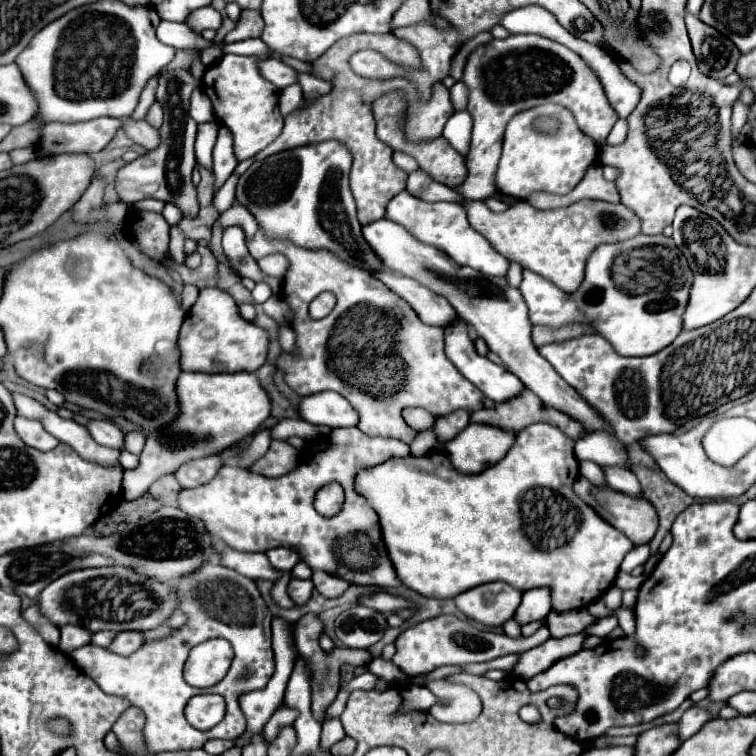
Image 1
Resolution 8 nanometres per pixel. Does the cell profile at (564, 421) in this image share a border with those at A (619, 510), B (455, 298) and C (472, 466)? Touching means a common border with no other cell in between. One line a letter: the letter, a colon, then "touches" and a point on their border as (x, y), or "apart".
A: apart
B: touches (556, 407)
C: touches (494, 425)

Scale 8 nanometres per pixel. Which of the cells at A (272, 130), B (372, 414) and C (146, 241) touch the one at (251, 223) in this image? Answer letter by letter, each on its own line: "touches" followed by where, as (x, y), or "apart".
A: apart
B: touches (252, 235)
C: apart

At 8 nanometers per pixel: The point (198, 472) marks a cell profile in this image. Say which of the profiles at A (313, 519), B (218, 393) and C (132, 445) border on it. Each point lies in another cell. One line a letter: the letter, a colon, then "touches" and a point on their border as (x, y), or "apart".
A: touches (206, 481)
B: touches (197, 458)
C: apart

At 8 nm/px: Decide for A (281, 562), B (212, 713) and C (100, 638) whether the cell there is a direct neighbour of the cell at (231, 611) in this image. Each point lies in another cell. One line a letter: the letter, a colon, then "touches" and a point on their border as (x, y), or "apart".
A: apart
B: touches (216, 723)
C: touches (98, 645)

